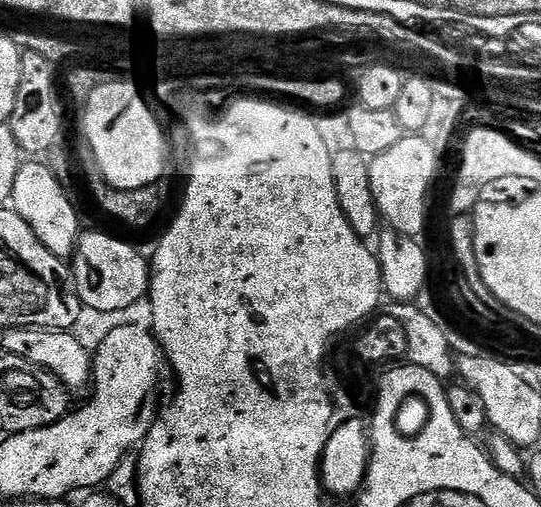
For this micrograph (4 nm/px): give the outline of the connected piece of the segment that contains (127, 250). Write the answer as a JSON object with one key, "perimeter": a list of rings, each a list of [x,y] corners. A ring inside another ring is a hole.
{"perimeter":[[[109,233],[80,234],[71,258],[73,282],[82,306],[97,313],[121,313],[136,301],[144,302],[149,292],[151,261],[133,245]]]}

